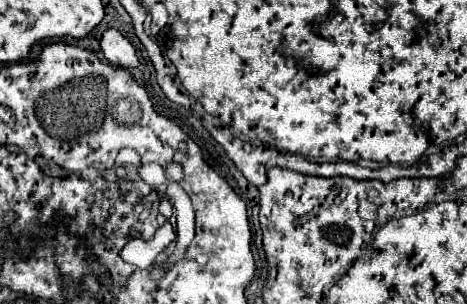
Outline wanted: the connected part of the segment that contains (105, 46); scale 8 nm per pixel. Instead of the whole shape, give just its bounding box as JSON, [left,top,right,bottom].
[100,28,140,70]

